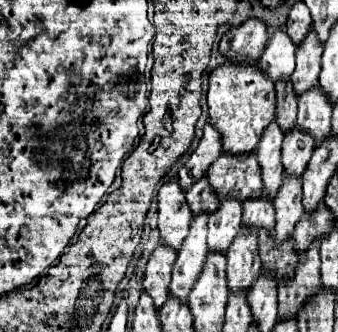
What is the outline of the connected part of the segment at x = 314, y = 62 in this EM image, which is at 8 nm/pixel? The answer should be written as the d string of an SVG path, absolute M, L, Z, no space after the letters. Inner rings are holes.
M314 32L306 36L306 44L296 50L296 70L292 74L292 84L296 96L318 86L318 74L322 68L322 44L314 40Z

